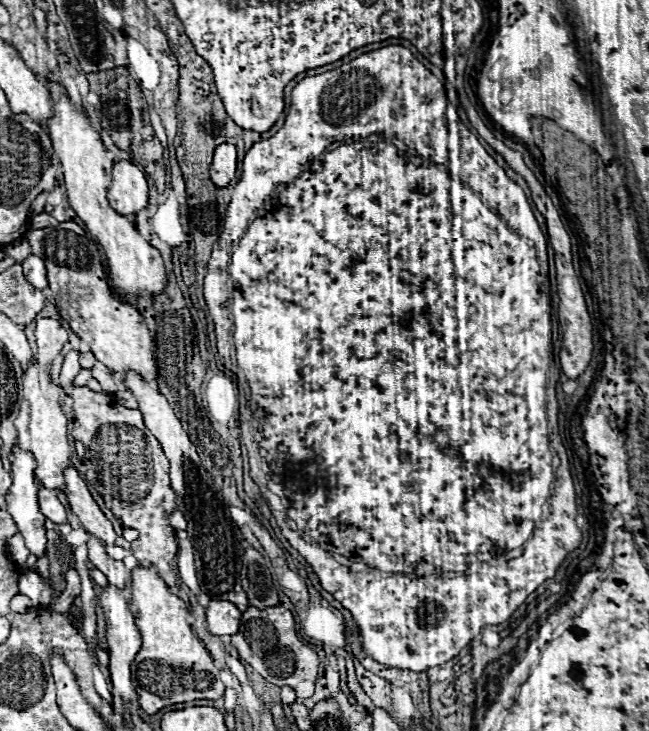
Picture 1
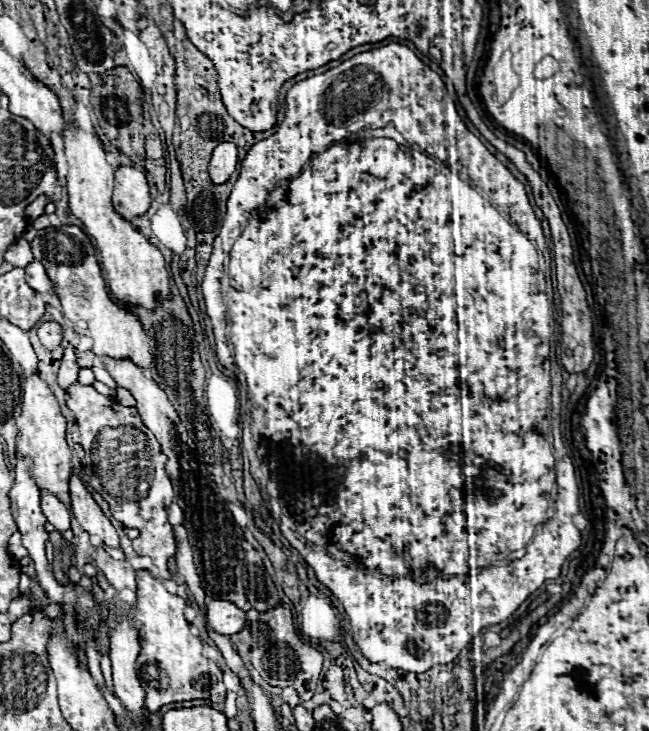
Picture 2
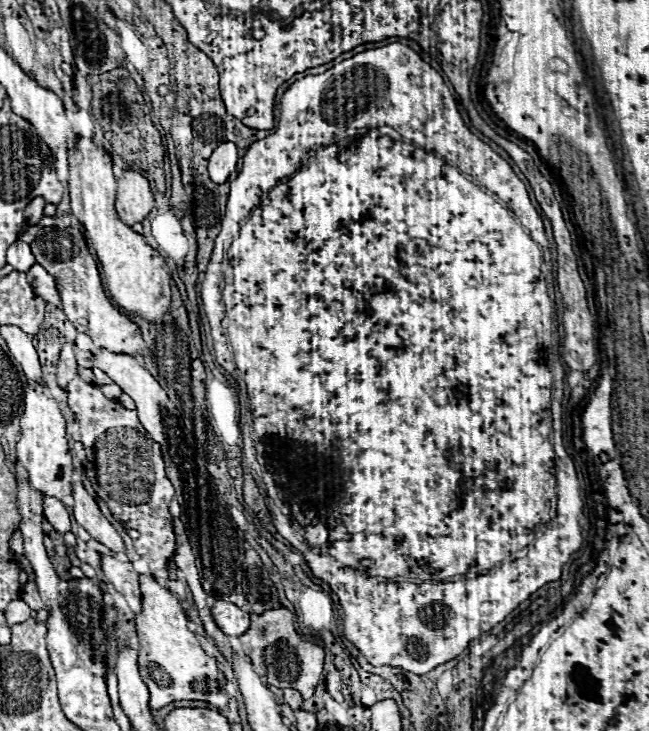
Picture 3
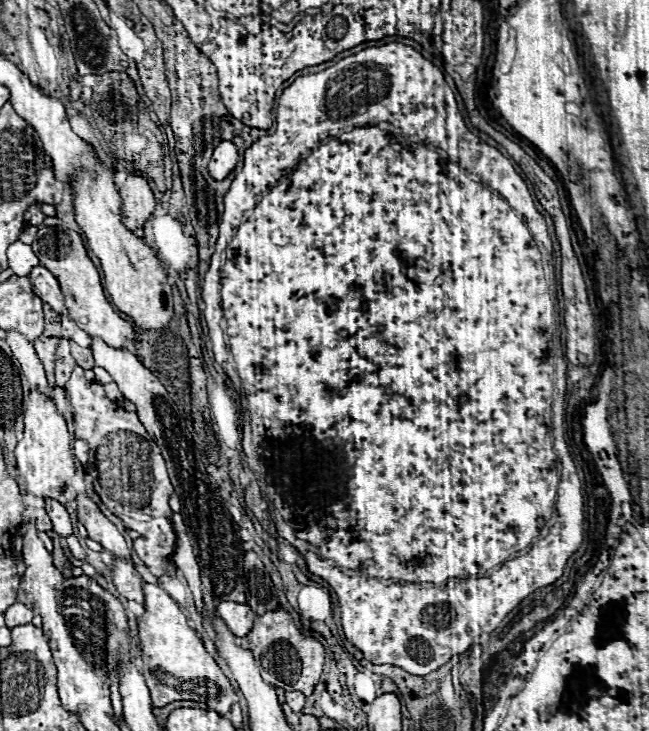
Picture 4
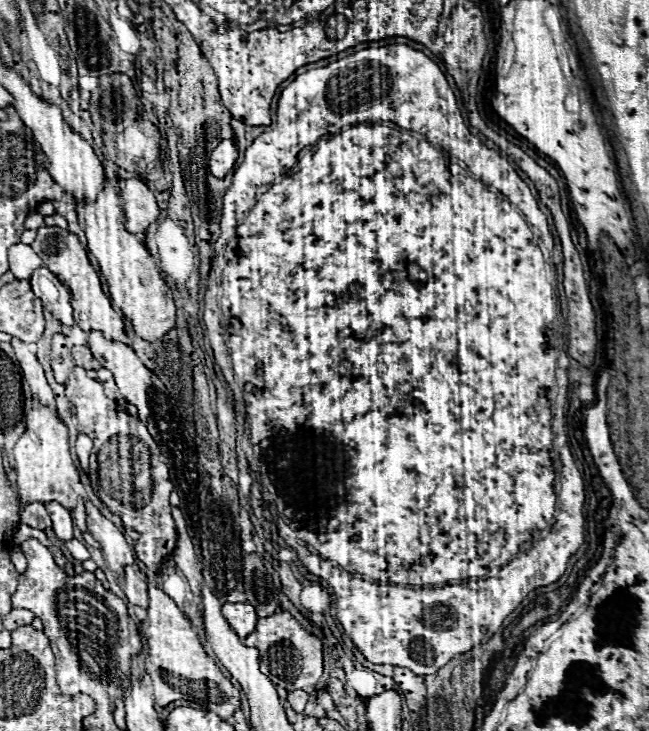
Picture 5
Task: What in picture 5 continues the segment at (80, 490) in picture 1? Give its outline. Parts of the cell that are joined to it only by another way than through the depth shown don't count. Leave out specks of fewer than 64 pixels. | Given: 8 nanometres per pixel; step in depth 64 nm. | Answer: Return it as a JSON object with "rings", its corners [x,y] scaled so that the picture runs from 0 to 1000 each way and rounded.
{"rings":[[[129,684],[129,692],[133,692],[136,728],[154,741],[157,755],[166,763],[166,777],[188,785],[188,777],[206,769],[203,750],[197,747],[191,731],[166,709],[160,709],[139,684]]]}

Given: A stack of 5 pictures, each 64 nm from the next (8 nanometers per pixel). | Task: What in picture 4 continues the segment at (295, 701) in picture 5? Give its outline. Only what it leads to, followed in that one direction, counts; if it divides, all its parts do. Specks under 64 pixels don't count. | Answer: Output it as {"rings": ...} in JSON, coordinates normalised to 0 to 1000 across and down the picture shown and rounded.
{"rings":[[[453,944],[453,947],[441,947],[441,963],[453,971],[453,974],[465,974],[465,966],[468,966],[468,949],[465,947],[459,947],[459,944]]]}

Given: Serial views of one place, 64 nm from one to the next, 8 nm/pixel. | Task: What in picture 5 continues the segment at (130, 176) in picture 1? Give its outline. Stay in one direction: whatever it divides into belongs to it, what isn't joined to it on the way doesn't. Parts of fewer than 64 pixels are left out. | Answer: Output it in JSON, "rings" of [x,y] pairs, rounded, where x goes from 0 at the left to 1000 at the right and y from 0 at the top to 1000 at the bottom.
{"rings":[[[200,244],[194,246],[194,254],[185,260],[185,268],[191,274],[194,287],[194,315],[203,320],[225,317],[247,290],[231,257],[216,244]]]}

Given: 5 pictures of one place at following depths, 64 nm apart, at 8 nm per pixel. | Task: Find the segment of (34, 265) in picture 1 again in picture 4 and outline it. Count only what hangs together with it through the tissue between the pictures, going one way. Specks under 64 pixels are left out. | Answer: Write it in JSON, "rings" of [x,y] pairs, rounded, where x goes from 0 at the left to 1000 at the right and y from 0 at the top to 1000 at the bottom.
{"rings":[[[52,364],[49,372],[43,375],[49,386],[49,397],[59,408],[65,408],[80,424],[86,424],[96,432],[105,432],[105,424],[99,419],[99,405],[92,399],[92,391],[86,380],[68,367],[68,364]]]}

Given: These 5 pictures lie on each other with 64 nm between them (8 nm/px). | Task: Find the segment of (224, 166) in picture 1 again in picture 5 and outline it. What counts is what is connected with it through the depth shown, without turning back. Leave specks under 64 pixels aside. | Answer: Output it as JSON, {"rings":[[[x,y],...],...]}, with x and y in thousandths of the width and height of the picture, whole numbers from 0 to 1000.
{"rings":[[[342,192],[327,213],[324,213],[324,222],[320,222],[320,230],[324,235],[333,241],[333,244],[345,244],[364,224],[364,216],[367,216],[367,208],[364,208],[364,200],[357,192]]]}

